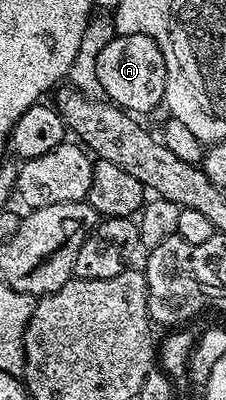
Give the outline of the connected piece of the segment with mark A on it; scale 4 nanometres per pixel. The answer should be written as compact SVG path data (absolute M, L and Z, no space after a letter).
M148 34L115 35L100 52L96 61L96 77L102 87L101 95L131 114L150 112L166 98L164 54Z

